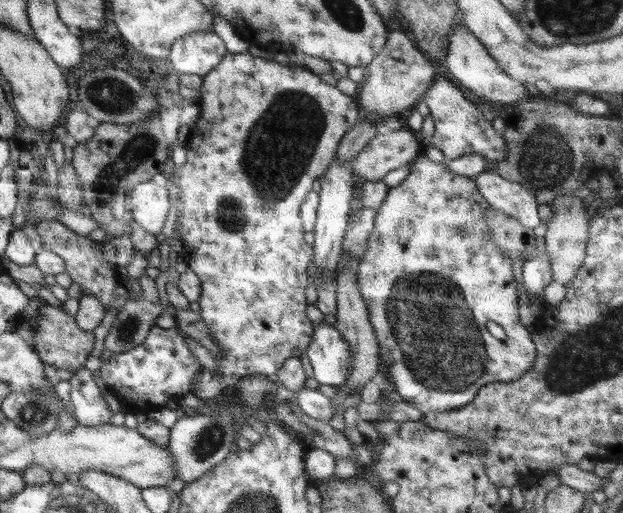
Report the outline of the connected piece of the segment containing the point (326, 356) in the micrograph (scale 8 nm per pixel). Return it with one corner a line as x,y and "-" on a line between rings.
326,320
313,330
311,343
304,351
313,368
313,377
323,385
341,385
350,372
350,345
335,325

